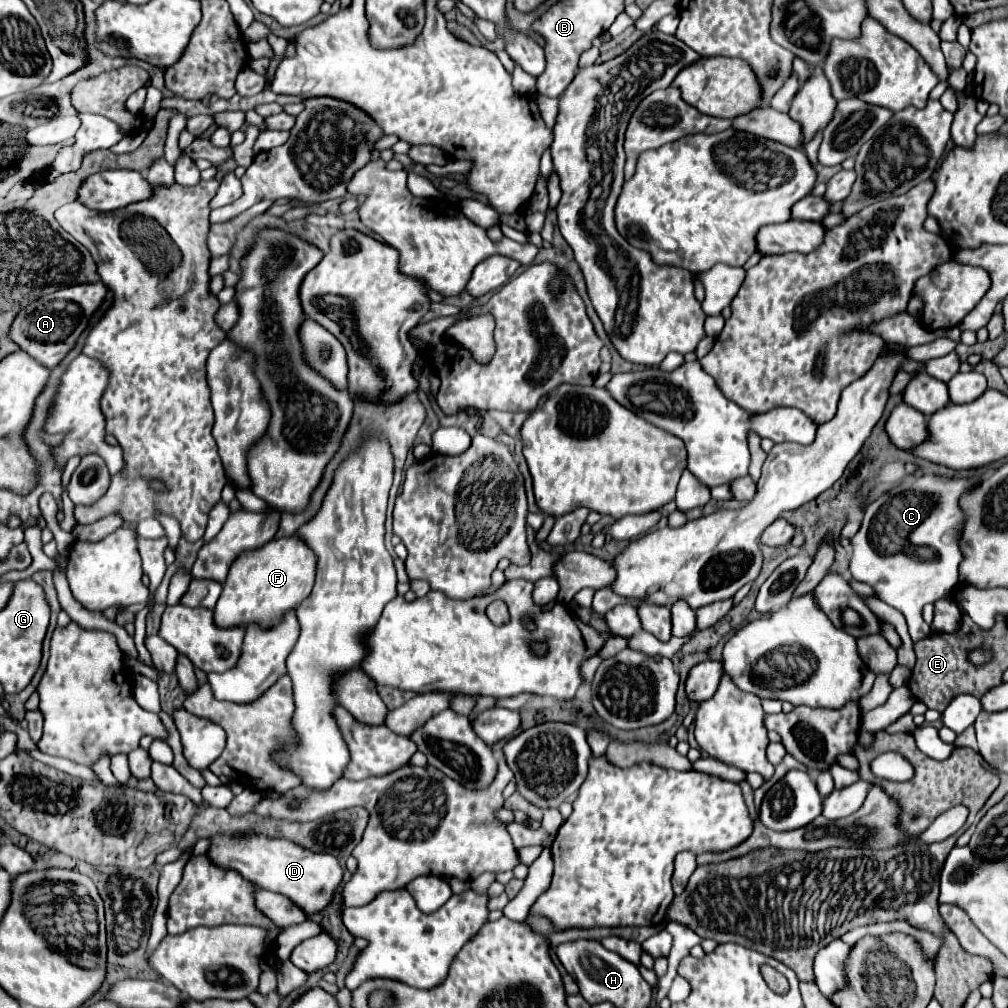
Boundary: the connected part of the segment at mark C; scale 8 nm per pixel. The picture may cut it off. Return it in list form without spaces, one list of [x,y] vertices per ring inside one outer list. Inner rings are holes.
[[[939,474],[909,476],[865,508],[861,528],[851,538],[853,562],[849,570],[853,578],[871,586],[879,600],[905,616],[913,642],[929,636],[923,606],[951,596],[959,586],[957,568],[963,560],[959,536],[965,522],[959,500],[979,482],[977,478],[945,478]],[[953,528],[955,542],[943,542]]]

